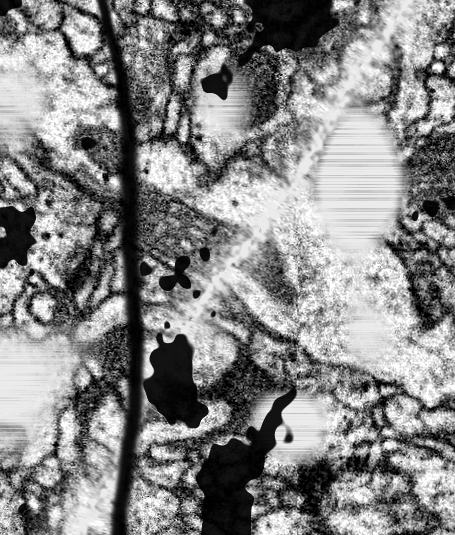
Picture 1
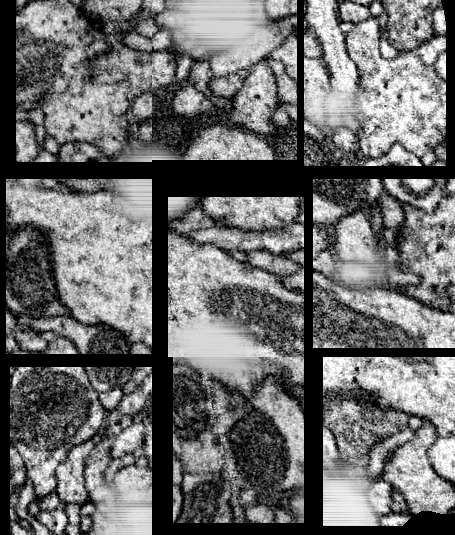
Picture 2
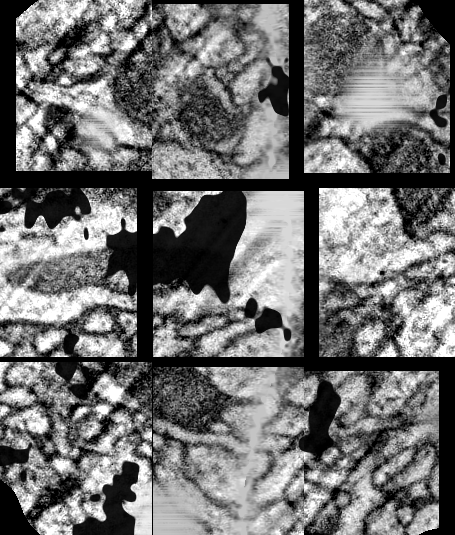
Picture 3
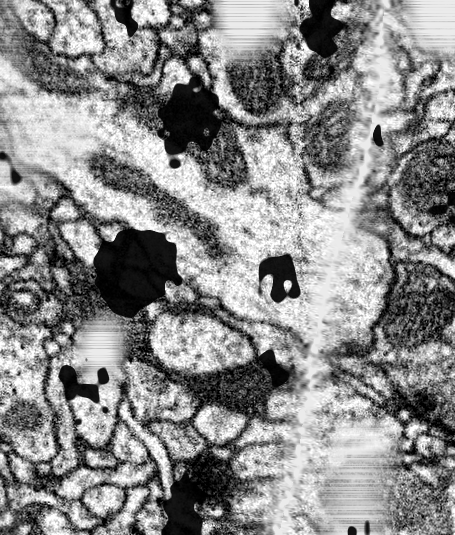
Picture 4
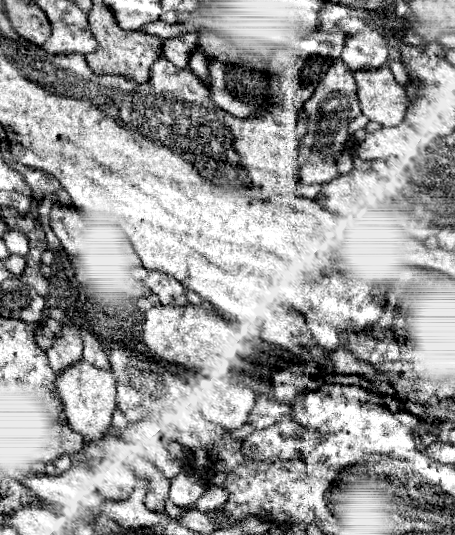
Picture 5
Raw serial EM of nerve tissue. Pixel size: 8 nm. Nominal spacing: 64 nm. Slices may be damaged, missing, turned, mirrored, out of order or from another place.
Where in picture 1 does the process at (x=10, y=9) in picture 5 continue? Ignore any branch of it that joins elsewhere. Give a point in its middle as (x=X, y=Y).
(x=45, y=8)

